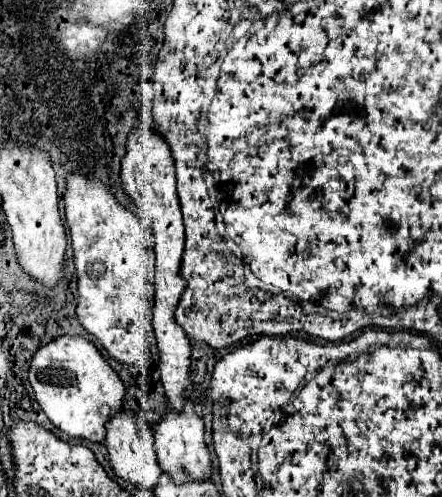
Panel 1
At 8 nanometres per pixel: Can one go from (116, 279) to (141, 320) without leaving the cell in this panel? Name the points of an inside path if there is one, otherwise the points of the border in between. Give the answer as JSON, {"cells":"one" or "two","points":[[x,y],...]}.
{"cells":"one","points":[[124,300]]}

